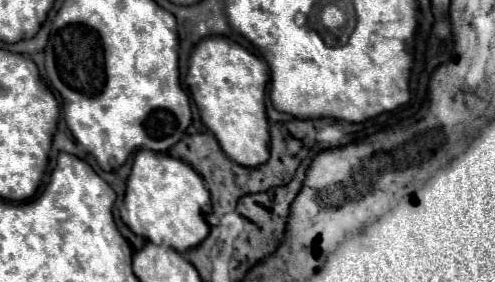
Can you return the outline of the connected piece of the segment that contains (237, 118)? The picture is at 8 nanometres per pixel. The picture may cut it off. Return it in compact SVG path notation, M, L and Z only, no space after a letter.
M229 37L201 39L189 57L185 85L199 107L203 123L215 133L221 149L239 165L257 167L269 159L269 123L265 113L265 85L269 67L257 55Z

